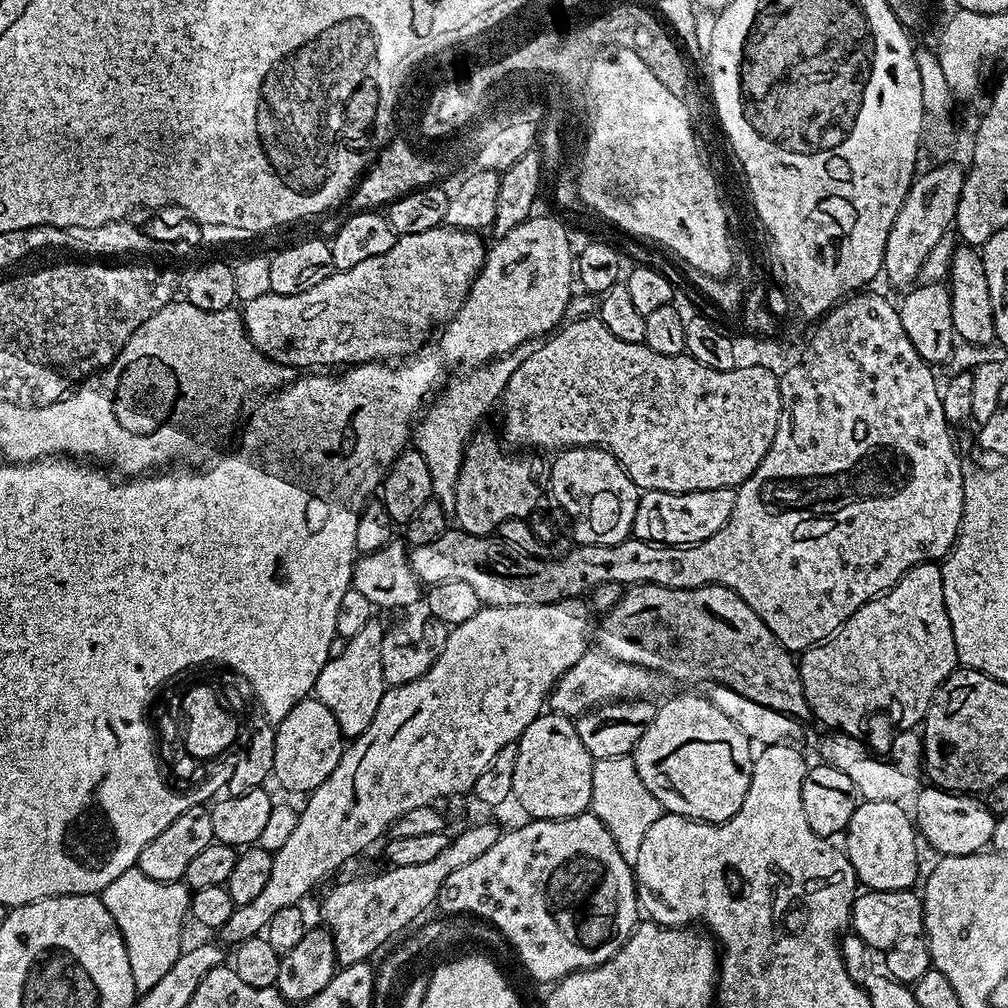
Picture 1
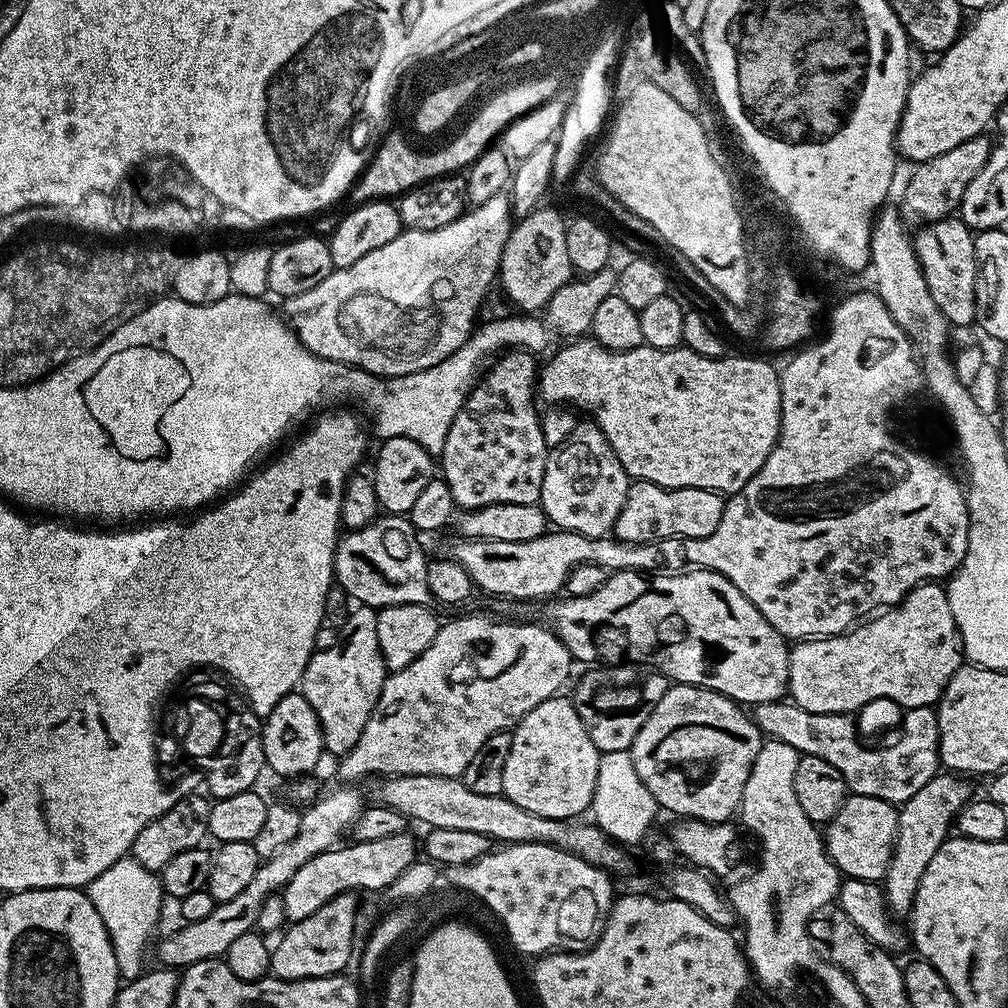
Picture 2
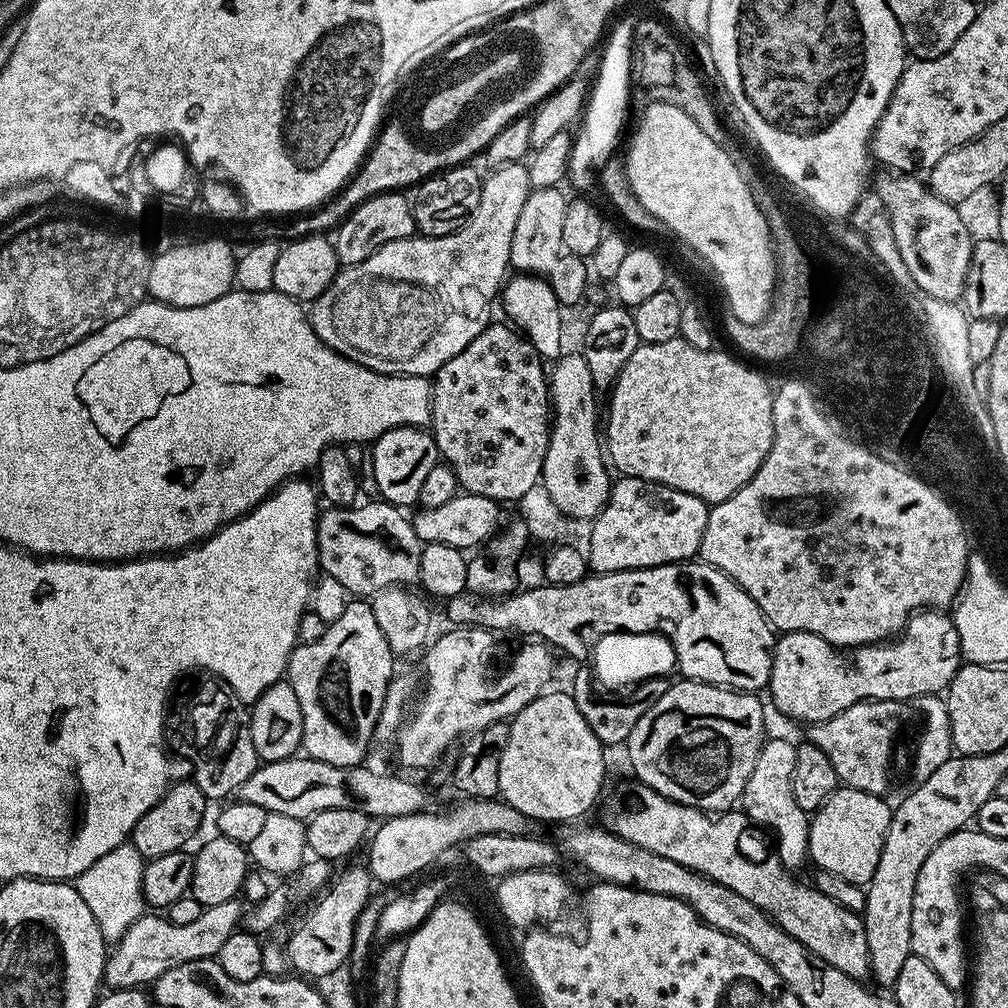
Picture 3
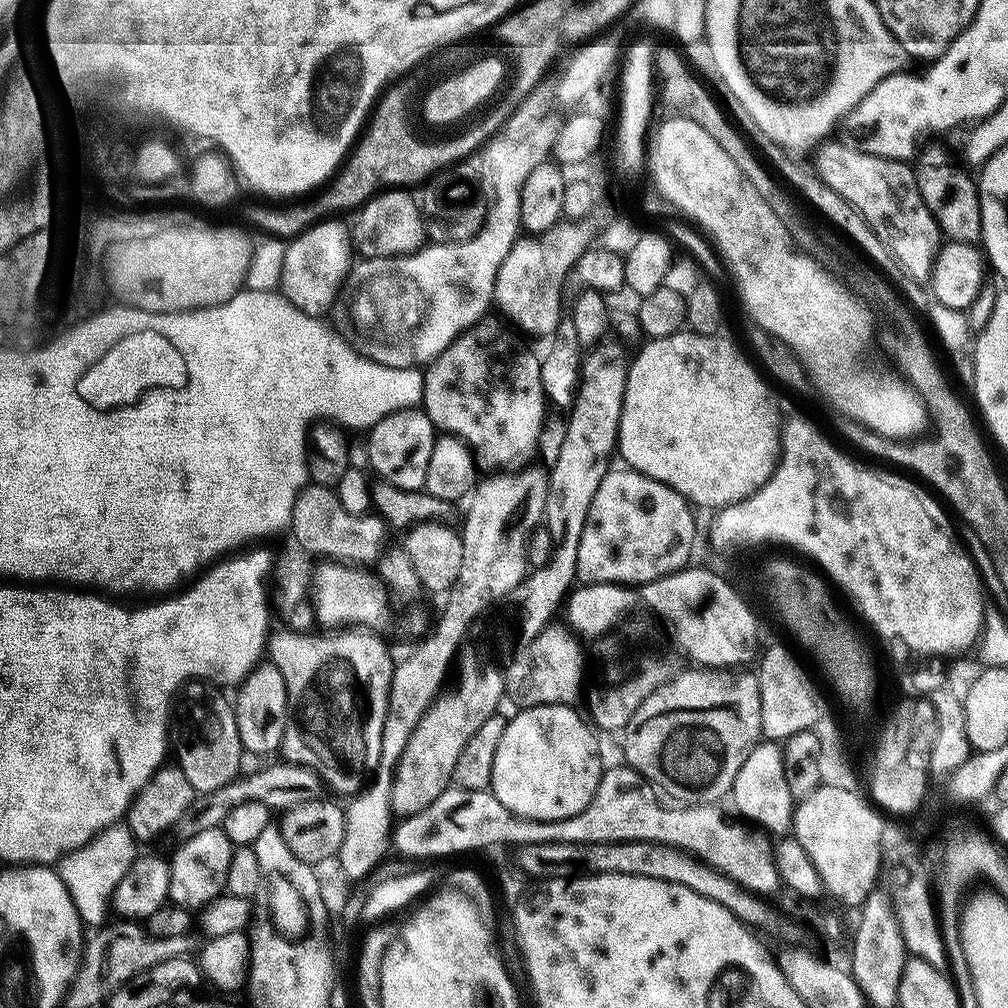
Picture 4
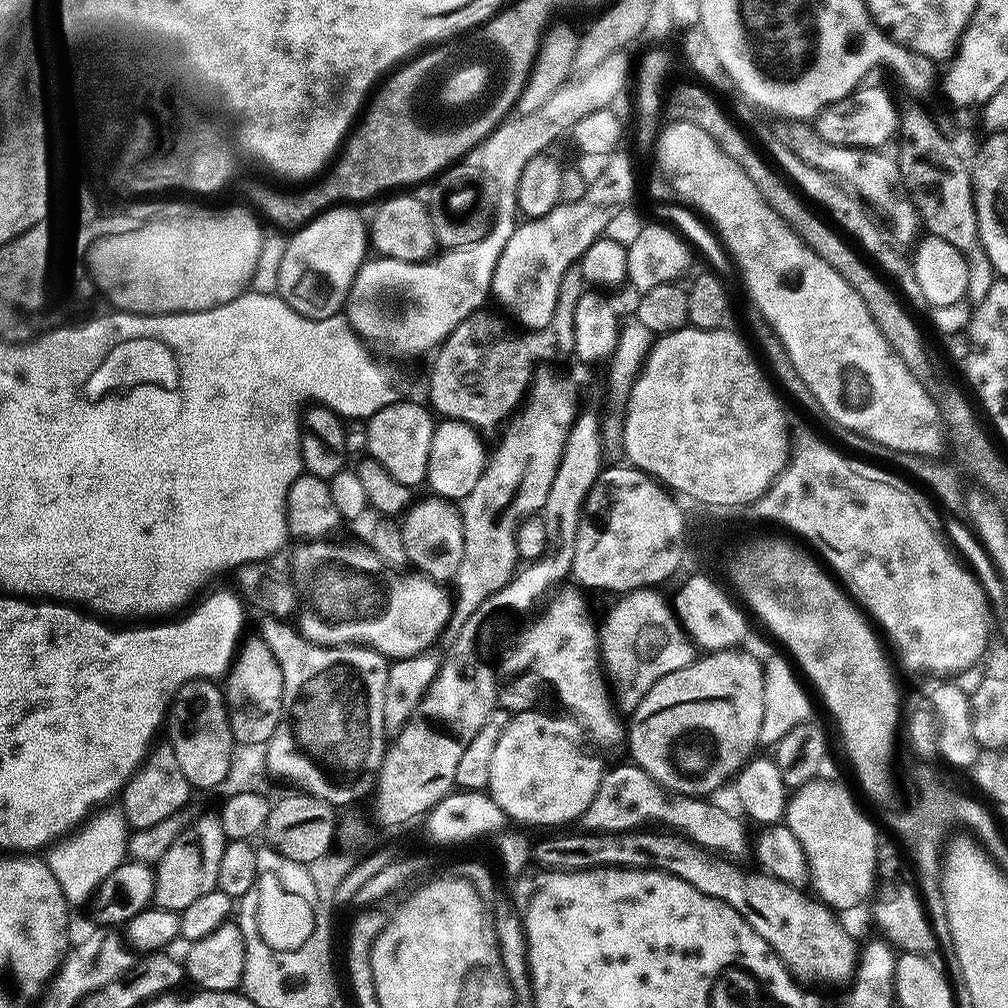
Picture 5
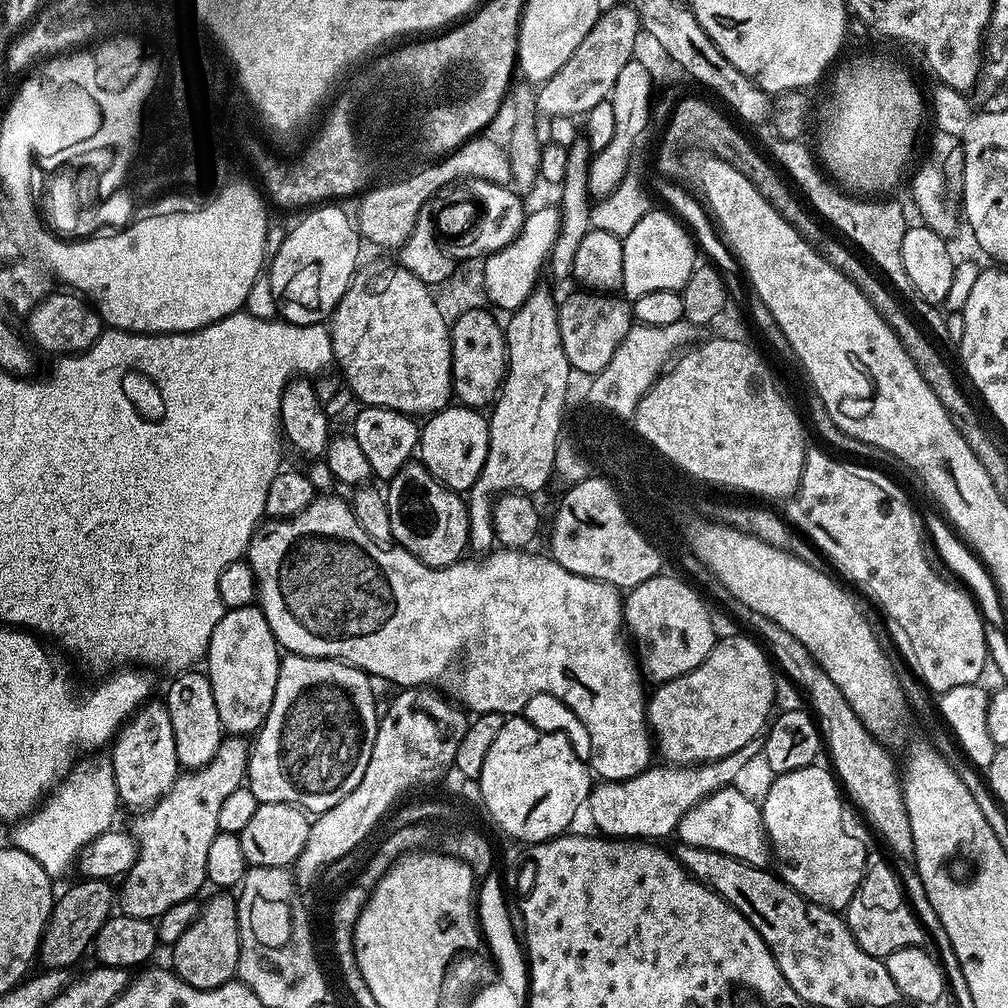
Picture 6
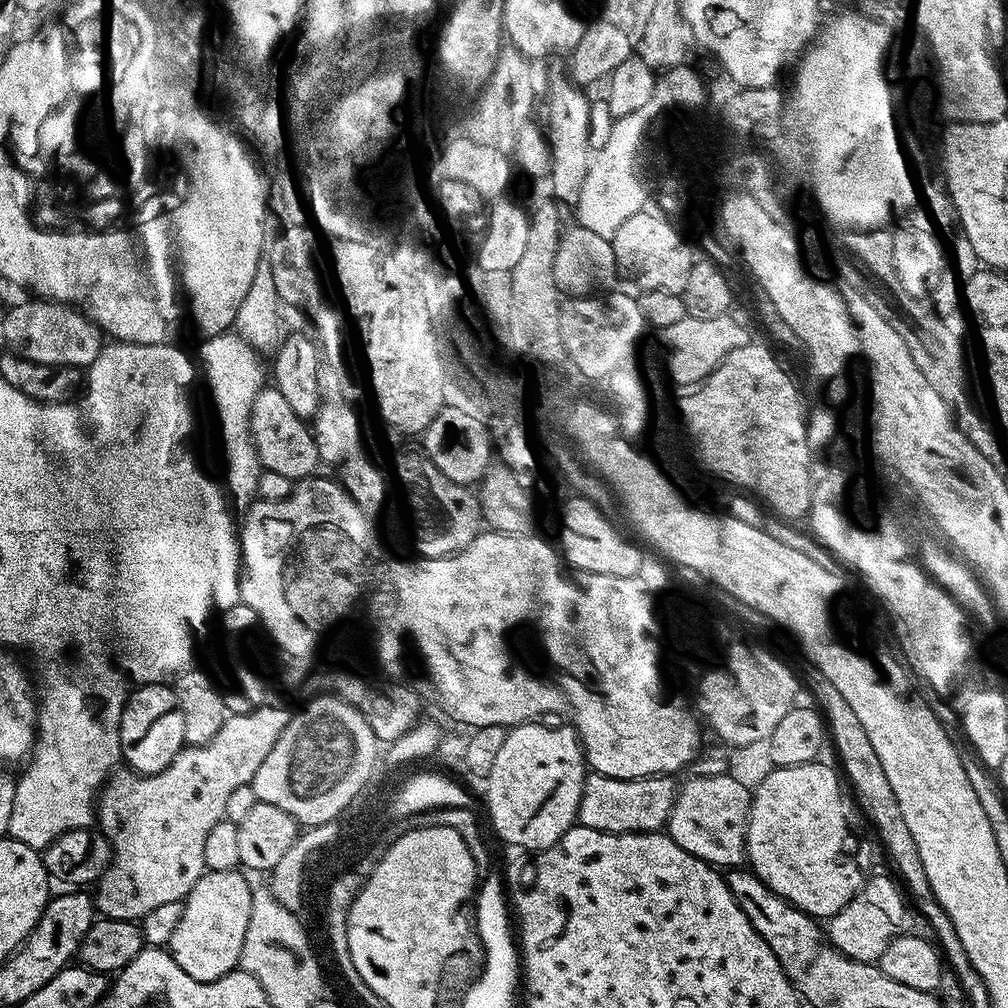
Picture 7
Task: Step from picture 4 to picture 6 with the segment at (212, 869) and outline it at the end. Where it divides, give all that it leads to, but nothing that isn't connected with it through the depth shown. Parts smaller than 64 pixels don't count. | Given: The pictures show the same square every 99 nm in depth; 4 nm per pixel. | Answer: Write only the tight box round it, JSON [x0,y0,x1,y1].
[118,736,249,921]

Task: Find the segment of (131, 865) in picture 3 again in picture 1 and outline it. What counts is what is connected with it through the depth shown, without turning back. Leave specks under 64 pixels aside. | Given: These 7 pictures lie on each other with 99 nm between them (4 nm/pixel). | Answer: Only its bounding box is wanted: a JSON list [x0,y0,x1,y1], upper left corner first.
[104,867,190,990]

